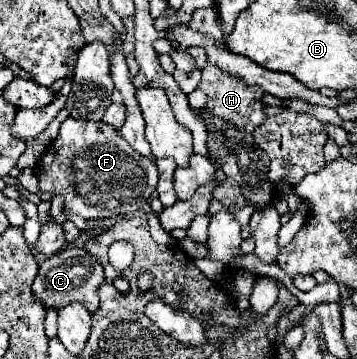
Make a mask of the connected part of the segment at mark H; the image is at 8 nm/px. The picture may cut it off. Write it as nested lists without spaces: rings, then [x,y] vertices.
[[[206,63],[206,67],[202,69],[202,81],[200,81],[200,89],[208,95],[208,103],[206,103],[206,111],[224,121],[224,123],[232,123],[236,129],[240,131],[248,131],[254,133],[256,127],[260,127],[260,123],[264,123],[266,119],[266,111],[264,111],[264,103],[262,97],[266,95],[262,91],[262,87],[252,87],[248,83],[244,83],[244,79],[236,79],[234,75],[224,73],[220,67]]]

